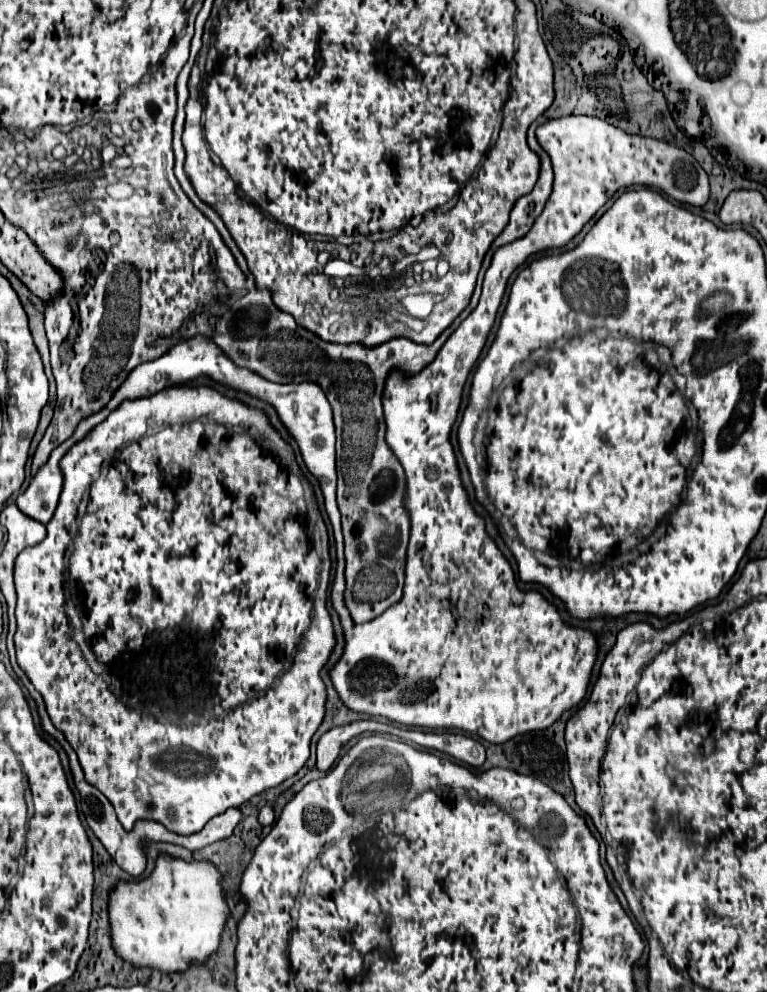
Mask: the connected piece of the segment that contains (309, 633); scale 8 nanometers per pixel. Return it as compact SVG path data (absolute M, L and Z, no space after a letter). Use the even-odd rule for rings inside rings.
M170 386L170 388L168 388L168 390L162 390L162 392L158 392L158 394L152 394L152 396L148 396L148 398L136 398L136 402L122 402L122 404L120 404L120 406L118 406L118 408L116 408L116 410L112 410L112 414L110 414L110 416L108 416L108 418L106 418L106 420L104 420L104 422L100 422L100 424L98 424L98 426L94 426L94 428L92 428L92 430L90 430L90 432L88 432L88 434L86 434L86 436L84 436L84 438L82 438L82 440L80 440L80 442L76 442L76 446L72 446L72 450L68 450L68 454L66 454L66 456L64 456L64 458L62 458L62 462L60 462L60 468L62 468L62 474L64 474L64 486L62 486L62 494L60 494L60 502L58 502L58 508L56 508L56 512L54 512L54 518L52 518L52 520L50 520L50 524L48 524L48 526L46 526L46 528L48 528L48 538L46 538L46 540L42 540L42 542L40 542L40 544L36 544L36 546L30 546L30 548L24 548L24 550L22 550L22 552L20 552L20 556L18 556L18 560L16 560L16 568L14 568L14 584L16 584L16 592L18 592L18 604L16 604L16 620L18 620L18 630L16 630L16 636L14 636L14 644L16 644L16 660L18 660L18 664L20 664L20 668L22 668L22 670L24 670L24 672L26 672L26 676L28 676L28 678L30 678L30 682L32 682L32 684L34 684L34 688L36 688L36 690L38 690L38 692L40 692L40 694L42 694L42 696L44 696L44 702L46 702L46 710L48 710L48 714L50 714L50 720L52 720L52 724L54 724L54 726L56 726L56 728L58 728L58 730L60 730L60 732L64 732L64 736L66 736L66 740L68 740L68 742L70 742L70 746L72 746L72 748L74 748L74 752L76 752L76 754L78 754L78 760L80 760L80 766L82 766L82 770L84 770L84 774L86 774L86 780L88 780L88 782L90 782L90 784L92 784L92 786L96 786L96 788L98 788L98 790L100 790L100 792L102 792L102 794L104 794L104 796L106 796L106 798L108 798L108 800L110 800L110 802L112 802L112 806L114 806L114 810L116 810L116 816L118 816L118 820L120 820L120 824L122 824L122 826L124 826L124 830L132 830L132 828L134 828L134 822L138 822L138 820L154 820L154 822L160 822L160 824L162 824L162 826L166 826L166 828L168 828L168 830L170 830L170 832L174 832L174 834L180 834L180 836L190 836L190 834L194 834L194 832L200 832L200 830L202 830L202 828L204 828L204 826L206 826L206 822L208 822L208 820L210 820L210 818L214 818L214 816L218 816L218 814L222 814L222 812L226 812L226 810L228 810L228 808L238 808L238 806L242 806L242 804L244 804L244 802L248 802L248 800L250 800L250 798L252 798L252 796L256 796L256 794L260 794L260 792L264 792L264 790L268 790L268 788L276 788L276 786L280 786L280 784L282 784L282 782L284 782L284 780L288 780L288 778L290 778L290 776L294 776L294 774L296 774L296 772L298 772L298 770L300 770L300 768L302 768L302 766L304 766L304 764L306 764L306 760L308 760L308 758L310 758L310 740L312 740L312 736L314 736L314 732L316 732L316 730L318 730L318 726L320 726L320 724L322 724L322 720L324 720L324 714L326 714L326 684L324 684L324 680L322 680L322 676L320 676L320 672L322 672L322 668L324 668L324 666L326 666L326 664L328 664L328 660L330 660L330 656L332 656L332 650L334 650L334 646L336 646L336 634L334 634L334 626L333 626L333 624L332 624L332 621L331 621L331 617L330 617L330 614L329 614L329 612L328 612L328 611L327 611L327 608L326 608L326 599L327 599L327 593L328 593L328 590L329 590L329 587L330 587L330 584L331 584L331 580L332 580L332 572L331 572L331 570L332 570L332 563L331 563L331 560L330 560L330 556L329 556L329 551L328 551L328 547L327 547L327 546L329 546L329 539L328 539L328 532L327 532L327 530L326 530L326 526L324 526L324 520L320 520L320 522L318 522L318 528L320 528L320 532L322 532L322 544L321 544L321 547L320 547L320 556L318 556L318 552L316 552L316 550L314 550L314 546L310 546L310 544L312 544L312 536L310 536L310 530L308 530L308 522L306 522L306 502L304 502L304 486L302 486L302 480L300 480L300 476L298 476L298 474L296 474L296 472L294 472L294 470L292 470L292 464L296 464L296 462L294 462L294 452L292 452L292 448L290 448L290 444L286 444L286 442L284 442L284 440L282 440L282 436L280 436L280 434L278 434L278 432L276 432L276 430L274 430L274 426L272 426L272 424L270 424L270 420L268 420L268 414L266 414L266 412L264 412L264 410L260 410L260 408L252 408L252 406L246 406L246 404L242 404L242 402L238 402L238 400L236 400L236 398L228 398L228 396L224 396L224 394L220 394L220 392L218 392L218 390L214 390L214 388L210 388L210 386ZM204 418L228 418L228 426L226 426L226 422L204 422ZM88 486L90 486L90 504L88 504L88 506L86 506L86 514L84 514L84 516L82 516L82 518L80 518L80 524L78 524L78 530L76 530L76 536L74 536L74 540L72 540L72 530L74 530L74 518L76 518L76 512L78 512L78 504L80 504L80 500L82 500L82 496L84 496L84 492L88 492ZM70 540L72 540L72 544L74 544L74 548L72 548L72 552L70 552L70 556L68 556L68 571L67 571L67 570L66 570L66 571L64 571L64 573L63 573L63 577L64 577L64 578L63 578L63 586L64 586L64 587L65 587L65 588L62 588L62 570L64 570L64 556L66 556L66 550L68 550L68 546L70 546ZM77 586L78 586L78 590L76 590L76 594L72 594L72 600L71 600L71 599L70 599L70 595L71 595L71 594L70 594L70 593L71 593L71 589L70 589L70 588L68 588L68 587L77 587ZM316 595L317 595L317 597L318 597L318 598L319 598L319 600L320 600L320 602L321 602L321 605L322 605L322 607L323 607L323 608L320 608L320 610L319 610L319 611L317 611L317 612L316 612L316 611L314 611L314 614L313 614L313 617L312 617L312 608L314 608L314 596L316 596ZM105 666L106 666L106 670L110 670L110 672L112 672L112 676L114 676L114 680L116 680L116 682L114 682L114 684L110 684L110 686L112 686L112 692L110 692L110 690L108 690L108 684L106 684L106 682L104 682L104 680L102 680L102 678L100 678L100 676L96 676L96 674L97 674L97 675L101 675L101 674L102 674L102 673L103 673L103 672L104 672L104 669L105 669ZM152 708L158 708L158 710L160 710L160 712L163 712L163 713L162 713L162 714L148 714L148 712L150 712L150 710L152 710Z

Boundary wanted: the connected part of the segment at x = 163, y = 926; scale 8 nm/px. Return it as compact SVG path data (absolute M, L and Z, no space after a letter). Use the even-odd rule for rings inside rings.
M160 856L154 872L148 878L140 882L118 882L118 886L110 892L108 908L116 954L138 968L150 966L168 974L184 970L192 960L208 960L208 956L218 950L220 932L228 918L228 906L224 902L220 878L220 872L210 862L184 862Z

